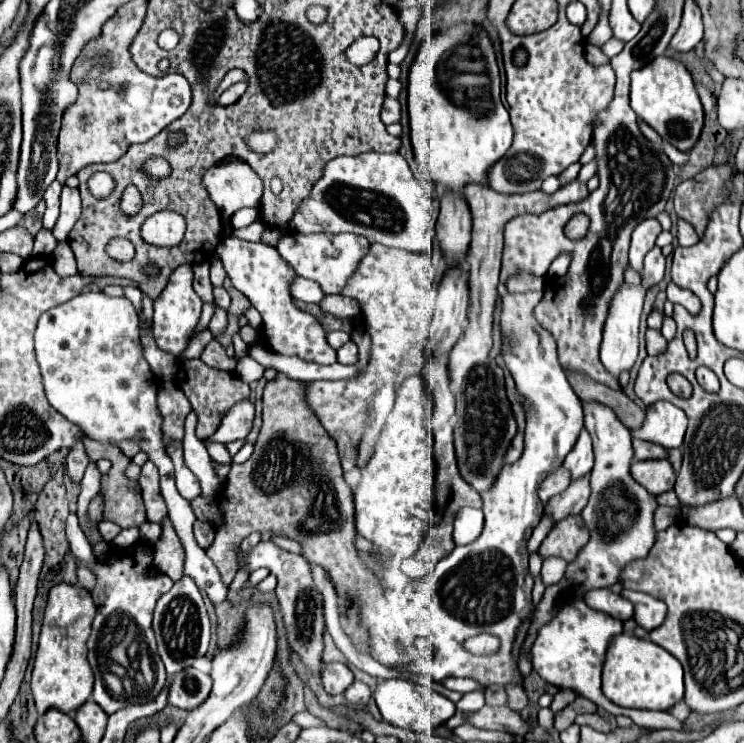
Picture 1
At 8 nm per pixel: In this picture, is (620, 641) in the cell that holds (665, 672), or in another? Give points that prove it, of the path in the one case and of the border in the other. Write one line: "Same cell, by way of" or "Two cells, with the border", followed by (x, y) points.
Same cell, by way of (650, 669), (636, 666)

